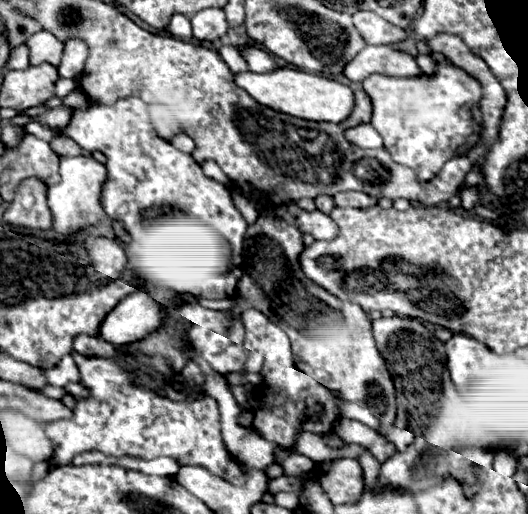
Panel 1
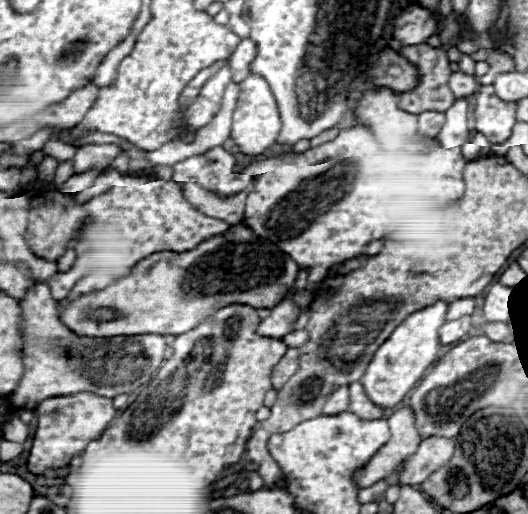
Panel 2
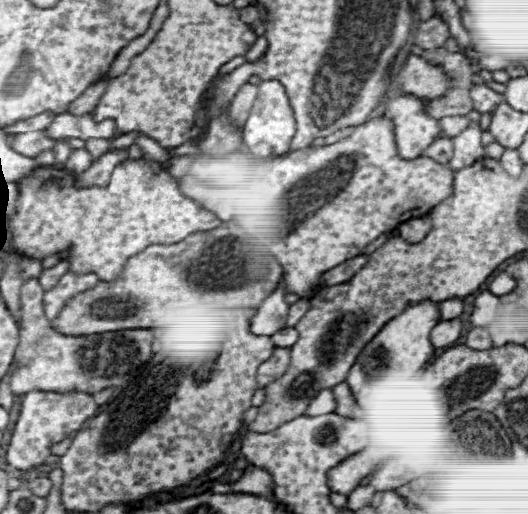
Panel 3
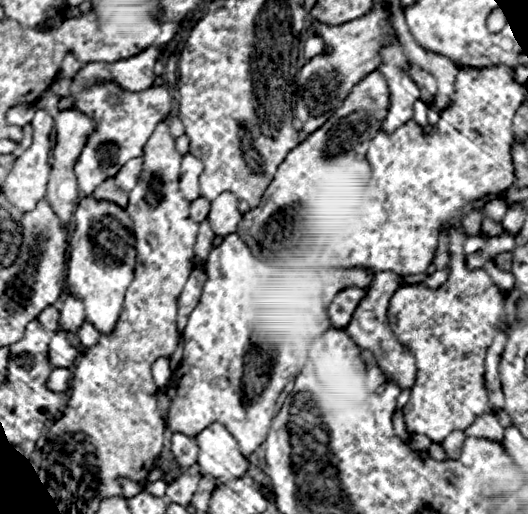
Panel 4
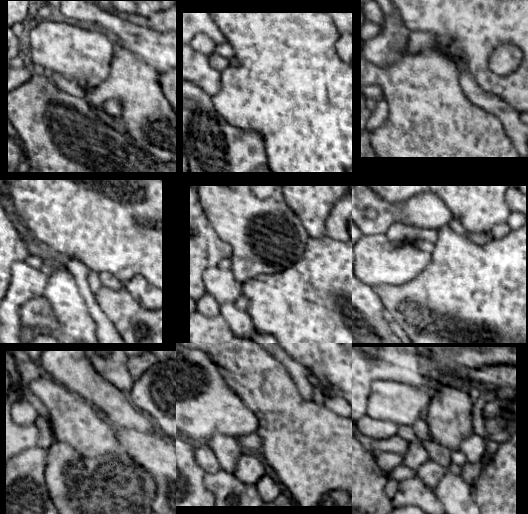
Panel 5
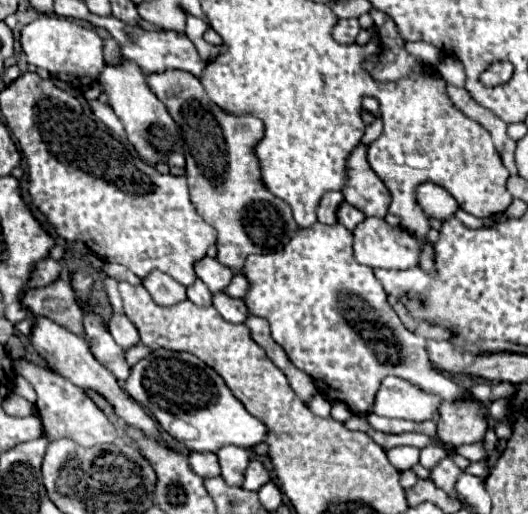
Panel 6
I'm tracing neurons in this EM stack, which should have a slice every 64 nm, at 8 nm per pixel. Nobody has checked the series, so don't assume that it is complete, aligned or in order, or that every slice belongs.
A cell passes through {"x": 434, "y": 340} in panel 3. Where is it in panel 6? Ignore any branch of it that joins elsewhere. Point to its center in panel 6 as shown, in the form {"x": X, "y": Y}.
{"x": 233, "y": 461}

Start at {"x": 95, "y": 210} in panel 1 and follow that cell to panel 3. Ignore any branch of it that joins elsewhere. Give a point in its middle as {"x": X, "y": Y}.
{"x": 415, "y": 130}

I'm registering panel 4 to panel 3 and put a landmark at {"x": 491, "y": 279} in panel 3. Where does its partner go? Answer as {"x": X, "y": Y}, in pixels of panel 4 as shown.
{"x": 70, "y": 376}

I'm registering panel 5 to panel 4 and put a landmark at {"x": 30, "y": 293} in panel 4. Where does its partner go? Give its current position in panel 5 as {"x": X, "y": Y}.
{"x": 177, "y": 469}

